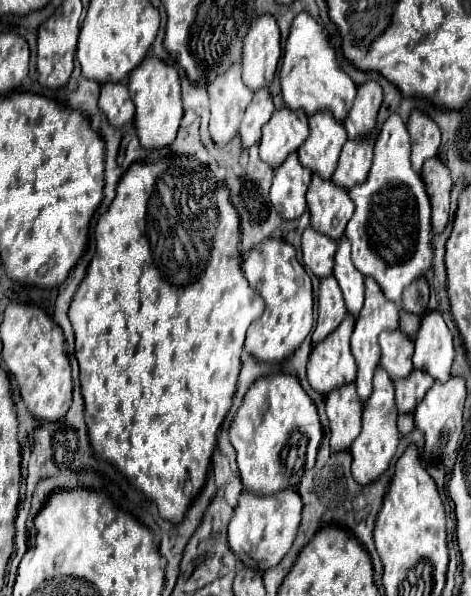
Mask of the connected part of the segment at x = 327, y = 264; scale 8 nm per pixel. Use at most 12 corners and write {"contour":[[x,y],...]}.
{"contour":[[307,226],[305,266],[319,278],[333,274],[337,242]]}

